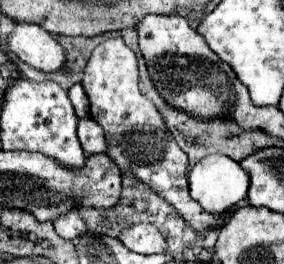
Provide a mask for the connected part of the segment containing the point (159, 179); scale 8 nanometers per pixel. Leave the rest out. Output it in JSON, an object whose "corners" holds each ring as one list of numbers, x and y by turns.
{"corners":[[111,38,99,44,83,72,83,88,89,98,89,116,105,130,107,156,119,166,121,174,133,174,135,180,153,188,163,196,181,218,191,222,195,230,215,226,217,214,205,212,191,196,187,184,187,154,173,140,159,108,139,92,137,58,125,46,123,38]]}

